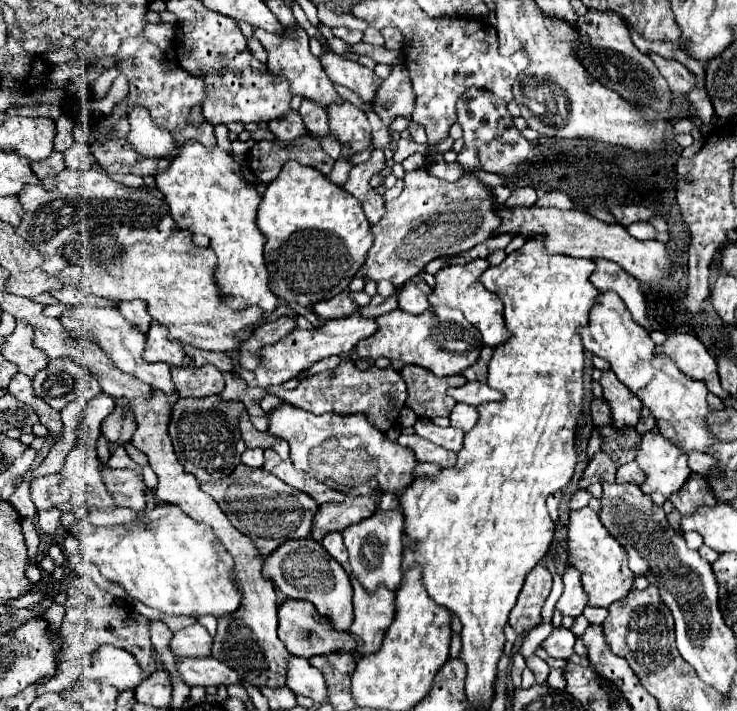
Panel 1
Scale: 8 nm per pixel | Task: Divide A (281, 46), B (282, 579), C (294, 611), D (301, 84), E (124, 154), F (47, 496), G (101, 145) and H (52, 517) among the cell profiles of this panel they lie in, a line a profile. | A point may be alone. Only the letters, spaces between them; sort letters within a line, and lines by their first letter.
A D
B
C
E G
F
H

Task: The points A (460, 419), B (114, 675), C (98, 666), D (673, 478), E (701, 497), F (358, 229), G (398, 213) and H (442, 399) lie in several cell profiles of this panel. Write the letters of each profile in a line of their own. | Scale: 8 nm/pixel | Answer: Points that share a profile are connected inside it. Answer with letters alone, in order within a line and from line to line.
A
B C
D
E
F
G
H

